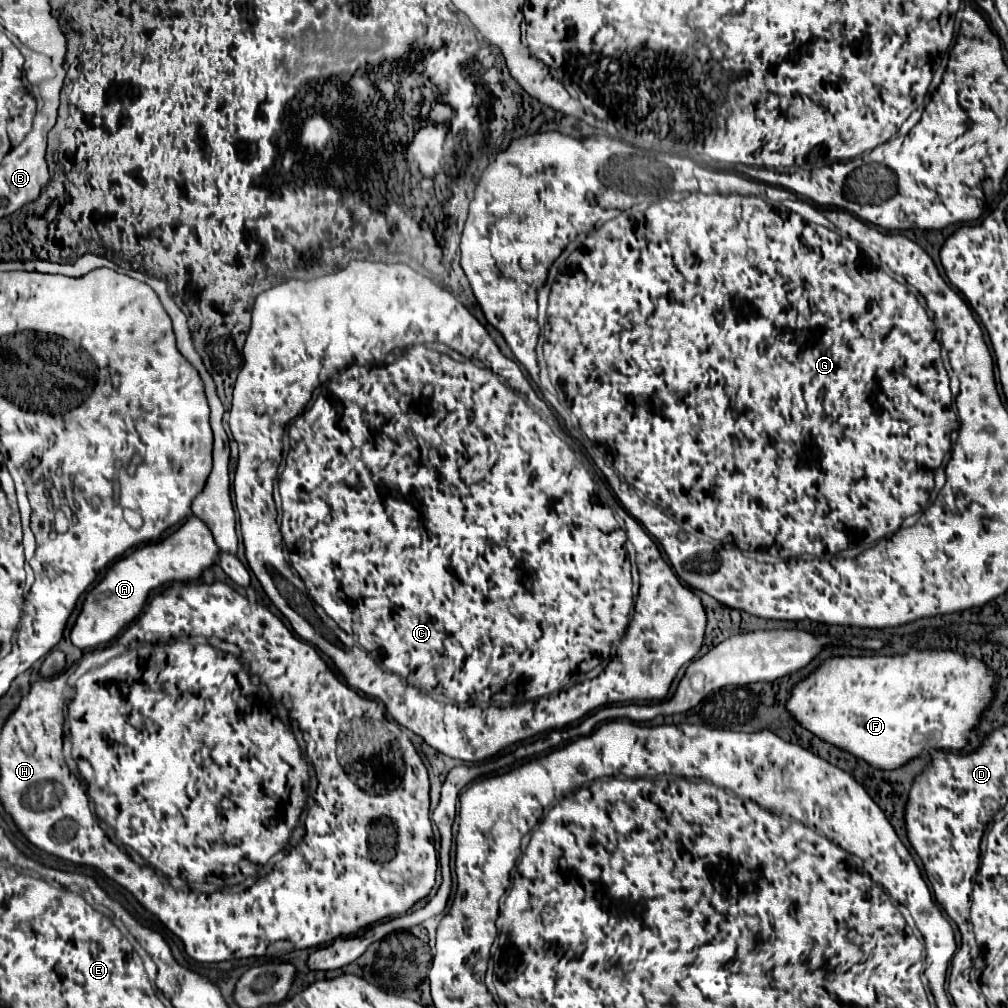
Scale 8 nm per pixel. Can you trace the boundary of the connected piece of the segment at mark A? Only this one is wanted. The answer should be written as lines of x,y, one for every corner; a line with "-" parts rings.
191,516
173,534
157,542
145,544
135,552
131,552
129,556
117,560
105,572
103,580
87,592
83,600
83,608
69,632
73,646
85,650
111,642
119,634
119,630
143,610
145,600
153,588
173,584
179,580
181,582
197,580
205,568
217,564
217,556
219,556
219,548
215,546
211,532
207,532
207,526
201,520
195,520
195,516

